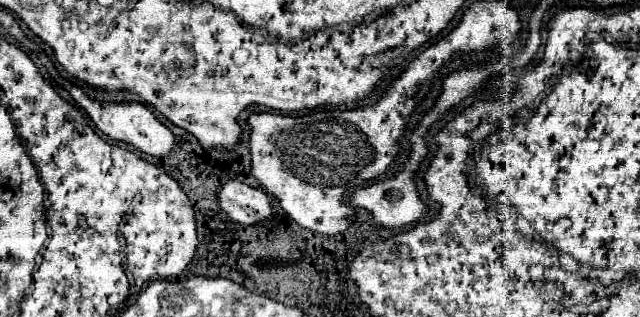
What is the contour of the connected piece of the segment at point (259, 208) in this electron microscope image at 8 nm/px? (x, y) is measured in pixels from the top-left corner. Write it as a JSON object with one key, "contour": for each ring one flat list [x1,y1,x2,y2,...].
{"contour":[[228,181,218,193,218,205,232,221,240,225,256,225,272,217,272,205,264,191,240,181]]}

